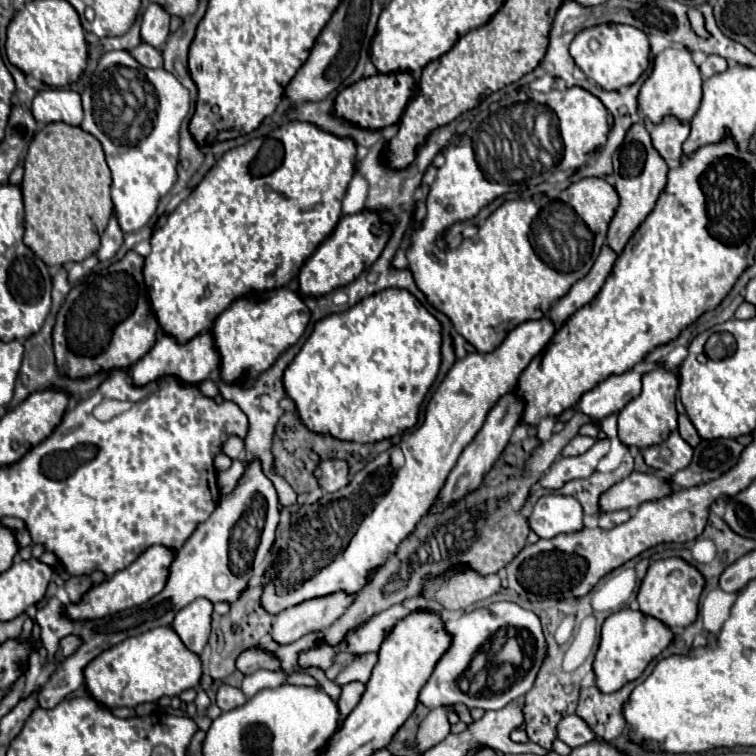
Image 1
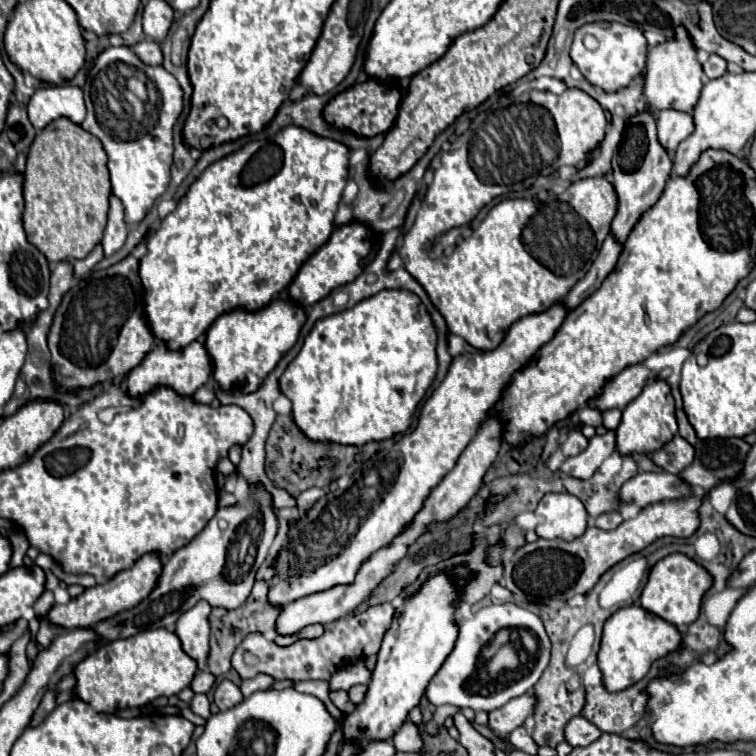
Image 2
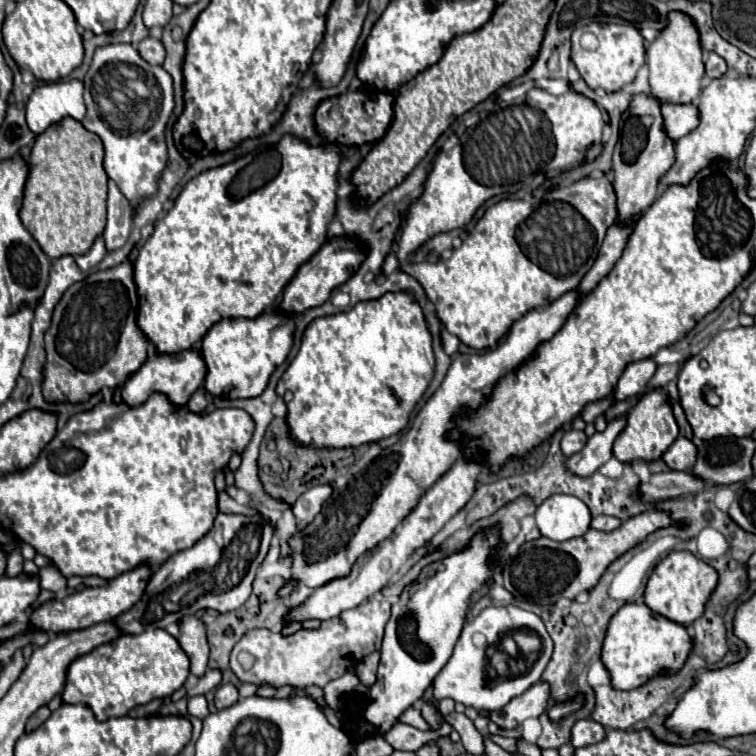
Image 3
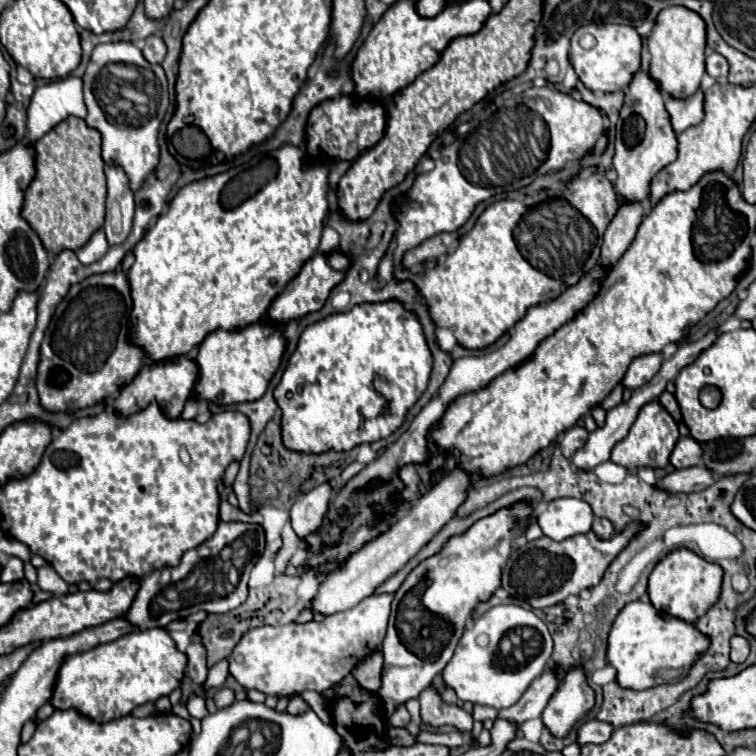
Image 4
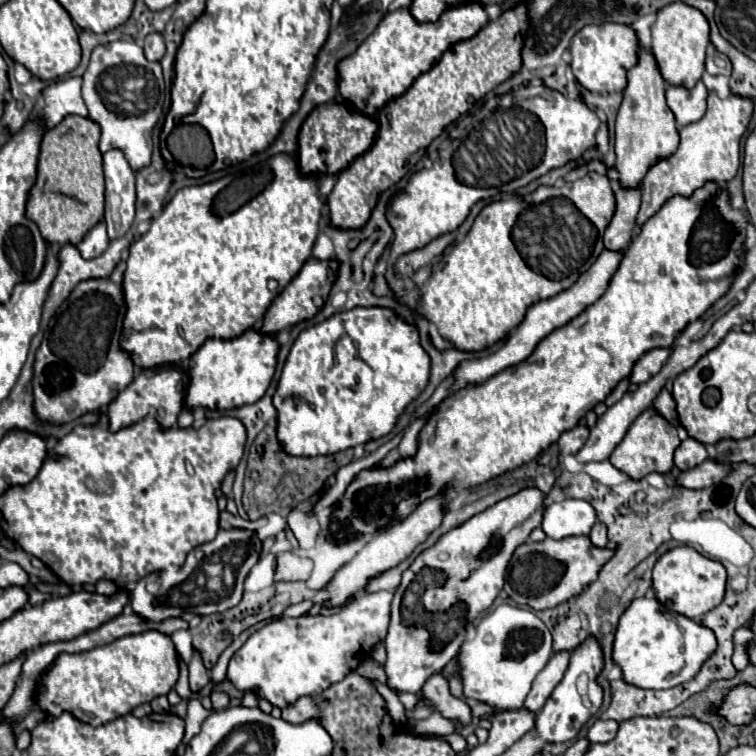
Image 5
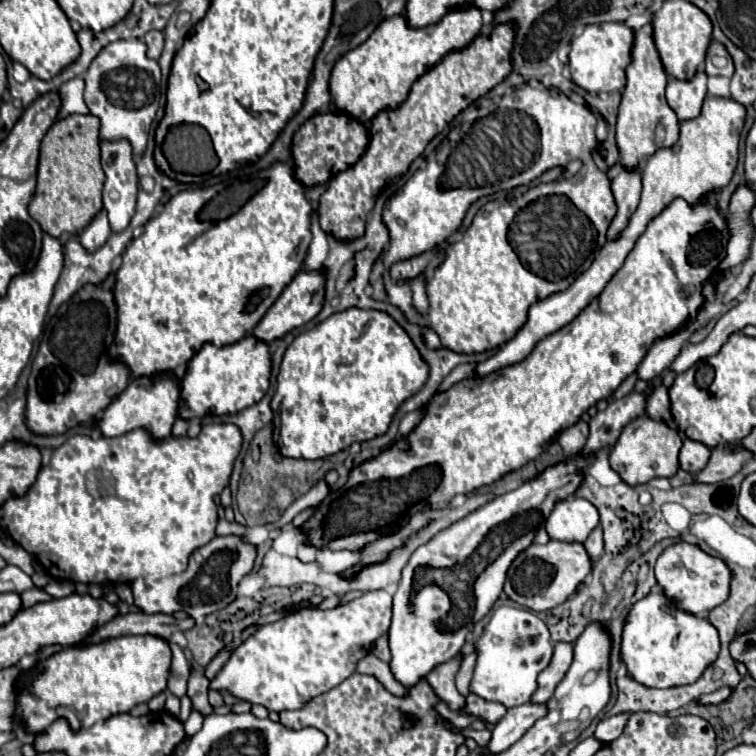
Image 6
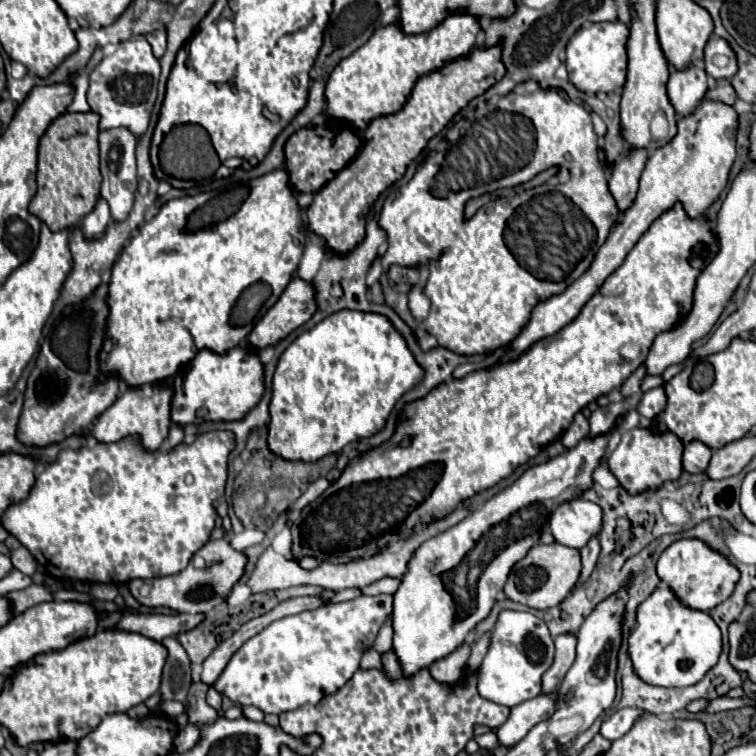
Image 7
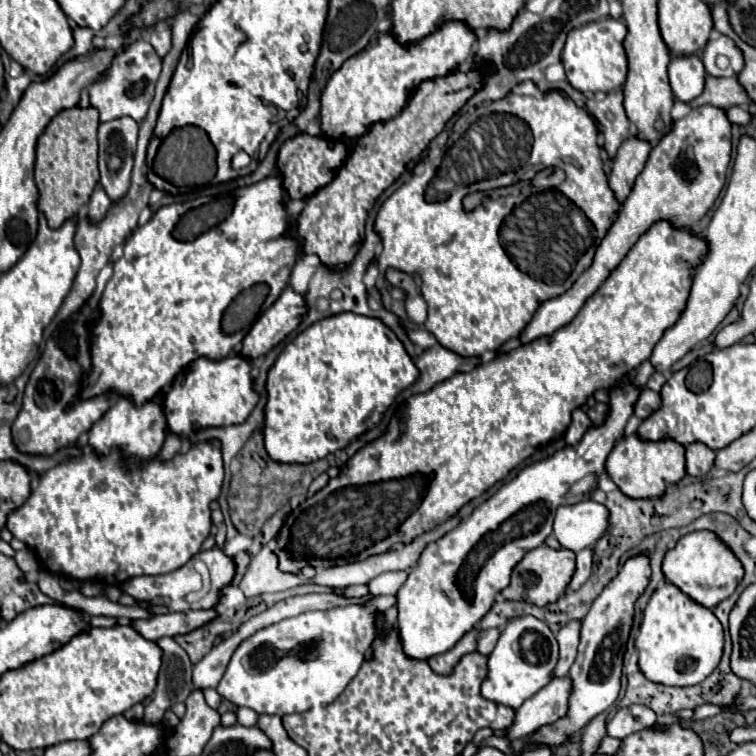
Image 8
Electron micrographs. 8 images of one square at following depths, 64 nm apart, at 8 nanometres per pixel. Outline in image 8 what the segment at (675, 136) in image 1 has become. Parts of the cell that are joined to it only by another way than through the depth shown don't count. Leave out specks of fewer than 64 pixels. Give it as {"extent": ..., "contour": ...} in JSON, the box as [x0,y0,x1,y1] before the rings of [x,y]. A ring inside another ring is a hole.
{"extent":[668,54,706,102],"contour":[[[696,54],[672,56],[668,64],[668,76],[674,98],[680,102],[690,102],[692,98],[700,96],[700,92],[704,90],[706,70]]]}

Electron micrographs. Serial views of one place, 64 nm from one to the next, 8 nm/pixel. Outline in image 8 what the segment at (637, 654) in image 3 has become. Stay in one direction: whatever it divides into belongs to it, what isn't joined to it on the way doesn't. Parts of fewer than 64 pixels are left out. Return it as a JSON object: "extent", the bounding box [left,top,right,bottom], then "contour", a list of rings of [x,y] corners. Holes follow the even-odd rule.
{"extent":[636,582,724,686],"contour":[[[666,582],[658,588],[646,608],[636,638],[638,664],[644,676],[666,686],[694,686],[706,680],[722,658],[724,628],[710,608],[692,602],[678,586]]]}

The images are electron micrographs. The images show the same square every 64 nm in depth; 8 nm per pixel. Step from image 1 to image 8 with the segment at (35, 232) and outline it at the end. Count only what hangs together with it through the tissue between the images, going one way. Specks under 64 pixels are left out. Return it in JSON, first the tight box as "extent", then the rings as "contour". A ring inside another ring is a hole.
{"extent":[34,106,100,228],"contour":[[[94,106],[88,108],[68,108],[56,114],[36,146],[36,164],[34,164],[34,180],[40,190],[38,210],[44,212],[48,226],[60,228],[68,218],[76,216],[80,206],[88,202],[100,174],[98,174],[98,114]]]}

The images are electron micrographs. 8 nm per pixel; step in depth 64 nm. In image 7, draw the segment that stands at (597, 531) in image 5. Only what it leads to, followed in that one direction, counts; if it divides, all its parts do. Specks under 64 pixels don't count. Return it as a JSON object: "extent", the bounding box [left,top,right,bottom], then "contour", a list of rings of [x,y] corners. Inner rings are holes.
{"extent":[578,538,600,582],"contour":[[[592,538],[582,550],[580,550],[580,556],[582,556],[582,572],[580,572],[580,578],[578,582],[584,582],[592,570],[594,570],[594,564],[596,564],[596,558],[600,554],[600,544],[598,544],[598,538]]]}

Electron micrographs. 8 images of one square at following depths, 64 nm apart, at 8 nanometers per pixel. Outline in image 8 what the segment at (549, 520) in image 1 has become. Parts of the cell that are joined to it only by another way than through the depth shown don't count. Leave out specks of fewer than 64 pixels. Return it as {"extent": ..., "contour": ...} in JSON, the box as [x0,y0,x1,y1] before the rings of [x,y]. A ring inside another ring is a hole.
{"extent":[554,498,608,552],"contour":[[[586,498],[578,504],[572,506],[560,506],[554,518],[554,536],[558,538],[558,542],[572,552],[584,550],[594,546],[604,534],[608,532],[608,508],[600,502],[594,502],[592,498]]]}

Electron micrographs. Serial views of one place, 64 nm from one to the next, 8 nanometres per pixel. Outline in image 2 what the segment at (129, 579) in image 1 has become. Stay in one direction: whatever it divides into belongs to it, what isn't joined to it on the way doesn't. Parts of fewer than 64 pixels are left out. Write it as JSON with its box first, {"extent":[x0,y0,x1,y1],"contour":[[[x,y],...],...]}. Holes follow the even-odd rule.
{"extent":[46,554,162,630],"contour":[[[146,554],[132,568],[118,572],[108,582],[98,584],[94,588],[86,588],[80,596],[70,598],[70,602],[66,602],[66,604],[54,604],[52,610],[48,610],[46,620],[50,624],[56,624],[56,626],[62,626],[62,628],[68,628],[68,630],[70,628],[90,628],[90,626],[102,622],[104,618],[116,616],[118,612],[130,610],[136,604],[140,604],[150,594],[150,590],[154,588],[160,570],[162,570],[162,566],[160,566],[158,554]]]}

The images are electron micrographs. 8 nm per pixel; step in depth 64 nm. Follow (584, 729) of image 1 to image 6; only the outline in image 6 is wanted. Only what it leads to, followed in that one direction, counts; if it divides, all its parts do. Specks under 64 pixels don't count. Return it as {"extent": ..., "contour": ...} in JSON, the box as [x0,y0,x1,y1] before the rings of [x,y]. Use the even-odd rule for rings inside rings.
{"extent":[594,714,630,744],"contour":[[[614,714],[614,716],[600,720],[594,736],[604,744],[616,740],[620,736],[620,730],[624,730],[624,726],[628,724],[628,718],[630,718],[630,714]]]}

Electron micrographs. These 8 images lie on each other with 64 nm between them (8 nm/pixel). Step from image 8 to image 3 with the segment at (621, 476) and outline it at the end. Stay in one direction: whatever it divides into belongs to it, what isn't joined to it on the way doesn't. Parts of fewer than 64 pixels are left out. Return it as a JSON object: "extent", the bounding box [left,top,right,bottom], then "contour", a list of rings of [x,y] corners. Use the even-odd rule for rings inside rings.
{"extent":[614,390,678,464],"contour":[[[654,390],[654,392],[644,394],[630,408],[628,424],[614,442],[614,456],[624,464],[630,464],[634,460],[644,460],[644,462],[660,460],[664,450],[668,450],[668,446],[672,446],[672,442],[676,438],[678,438],[678,424],[672,416],[672,408],[668,404],[668,394],[664,394],[662,390]]]}

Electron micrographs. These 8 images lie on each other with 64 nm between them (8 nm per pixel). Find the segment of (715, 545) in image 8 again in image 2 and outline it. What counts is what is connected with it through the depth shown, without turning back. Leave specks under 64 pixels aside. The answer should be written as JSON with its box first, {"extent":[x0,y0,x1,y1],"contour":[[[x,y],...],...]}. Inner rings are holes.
{"extent":[640,552,712,626],"contour":[[[676,552],[652,566],[648,582],[642,590],[640,602],[642,602],[644,610],[664,618],[666,622],[670,622],[674,626],[688,626],[698,618],[700,606],[702,606],[702,596],[708,592],[710,586],[712,586],[712,574],[704,566],[700,566],[698,562],[688,558],[686,554]]]}

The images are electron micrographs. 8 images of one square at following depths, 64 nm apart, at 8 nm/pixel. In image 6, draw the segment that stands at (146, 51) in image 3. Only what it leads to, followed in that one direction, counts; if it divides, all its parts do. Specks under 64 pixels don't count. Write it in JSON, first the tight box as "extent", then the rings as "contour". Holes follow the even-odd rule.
{"extent":[144,30,164,60],"contour":[[[152,30],[152,32],[148,32],[144,36],[144,40],[148,44],[148,56],[154,58],[154,60],[158,60],[160,54],[162,54],[162,50],[164,50],[164,34],[158,32],[158,30]]]}

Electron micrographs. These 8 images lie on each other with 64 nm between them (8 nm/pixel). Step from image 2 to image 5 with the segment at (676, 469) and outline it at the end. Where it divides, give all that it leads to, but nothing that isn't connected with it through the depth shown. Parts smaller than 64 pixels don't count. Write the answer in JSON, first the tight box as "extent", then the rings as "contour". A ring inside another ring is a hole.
{"extent":[674,438,708,472],"contour":[[[686,438],[674,454],[674,464],[684,472],[684,470],[692,470],[692,468],[700,466],[706,458],[708,458],[708,452],[706,452],[704,444],[696,442],[694,438]]]}

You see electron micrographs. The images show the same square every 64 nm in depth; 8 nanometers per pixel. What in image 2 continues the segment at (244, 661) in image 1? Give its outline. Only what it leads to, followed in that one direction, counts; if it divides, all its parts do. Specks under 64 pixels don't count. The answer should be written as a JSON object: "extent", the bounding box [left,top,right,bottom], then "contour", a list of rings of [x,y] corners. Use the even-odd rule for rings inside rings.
{"extent":[232,602,394,680],"contour":[[[382,602],[380,606],[366,606],[364,610],[356,610],[354,614],[346,614],[344,618],[338,618],[336,622],[328,624],[322,636],[318,638],[300,638],[290,646],[278,646],[276,642],[266,640],[260,632],[248,634],[242,644],[236,648],[232,656],[232,668],[240,674],[242,680],[254,678],[258,674],[268,674],[274,680],[328,680],[336,670],[346,666],[348,662],[364,660],[372,654],[378,654],[382,636],[386,628],[390,626],[394,616],[394,608],[390,602]],[[244,654],[252,654],[252,664],[244,662]]]}

